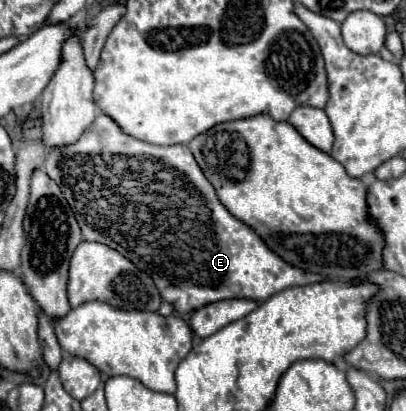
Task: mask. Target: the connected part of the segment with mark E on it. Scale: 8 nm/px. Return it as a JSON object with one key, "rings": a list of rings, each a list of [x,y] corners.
{"rings":[[[99,114],[79,142],[53,148],[47,154],[45,172],[63,190],[65,200],[71,204],[75,220],[81,226],[83,238],[117,250],[139,270],[147,272],[163,300],[173,304],[177,314],[187,314],[227,298],[251,298],[261,302],[285,288],[323,280],[323,276],[303,272],[283,262],[249,226],[231,216],[185,144],[155,146],[135,140],[123,134],[109,116]]]}

